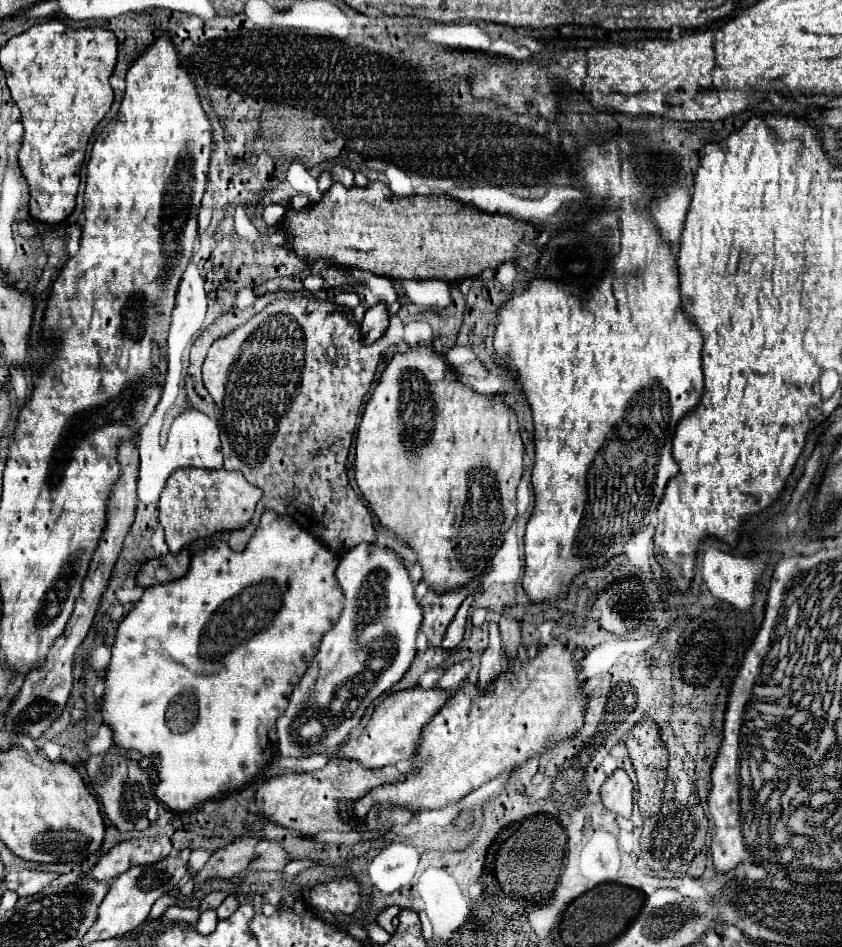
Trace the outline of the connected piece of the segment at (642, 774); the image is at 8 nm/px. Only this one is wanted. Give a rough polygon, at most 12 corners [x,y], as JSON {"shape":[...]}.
{"shape":[[639,721],[625,747],[639,783],[639,809],[661,807],[667,749],[653,721]]}

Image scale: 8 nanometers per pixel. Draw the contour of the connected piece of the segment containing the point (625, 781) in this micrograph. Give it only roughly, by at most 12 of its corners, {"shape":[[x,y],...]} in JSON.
{"shape":[[623,769],[601,785],[603,805],[631,817],[633,785]]}

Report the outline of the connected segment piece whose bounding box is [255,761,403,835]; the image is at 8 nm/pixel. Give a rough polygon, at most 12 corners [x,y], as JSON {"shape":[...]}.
{"shape":[[329,761],[271,777],[263,819],[303,835],[351,831],[337,803],[401,781],[395,765]]}

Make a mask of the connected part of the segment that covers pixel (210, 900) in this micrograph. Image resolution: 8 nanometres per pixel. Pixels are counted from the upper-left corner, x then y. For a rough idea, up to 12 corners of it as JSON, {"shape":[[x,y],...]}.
{"shape":[[227,891],[209,893],[201,903],[199,911],[217,909],[227,897]]}

